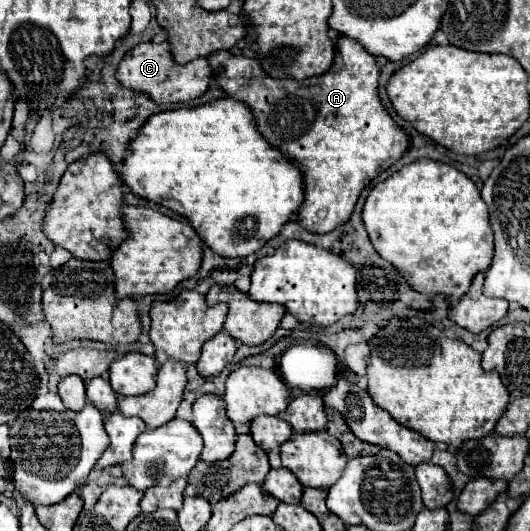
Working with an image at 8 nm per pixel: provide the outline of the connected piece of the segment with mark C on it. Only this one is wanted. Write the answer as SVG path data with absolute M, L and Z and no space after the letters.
M139 43L131 51L125 53L123 61L117 67L117 81L133 91L141 91L149 95L157 105L173 105L173 103L187 103L201 97L207 91L211 69L207 59L195 59L187 65L177 65L171 57L169 43Z

